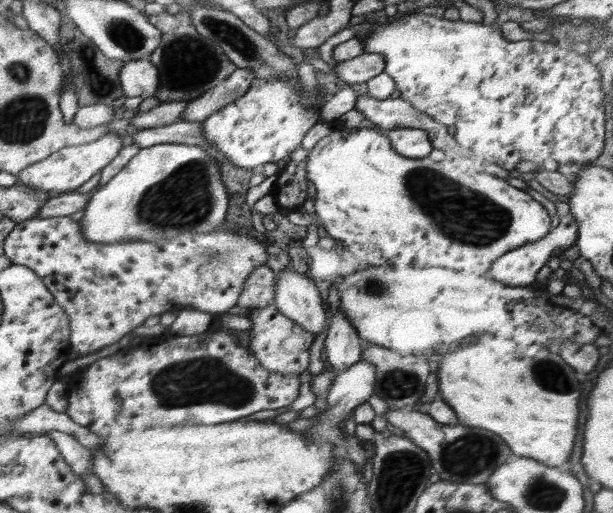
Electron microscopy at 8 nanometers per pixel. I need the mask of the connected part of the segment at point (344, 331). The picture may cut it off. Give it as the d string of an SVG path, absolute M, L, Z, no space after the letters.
M342 309L332 316L332 324L328 328L324 350L335 374L342 373L361 360L359 335L350 323L350 319L346 317L346 313L342 313Z

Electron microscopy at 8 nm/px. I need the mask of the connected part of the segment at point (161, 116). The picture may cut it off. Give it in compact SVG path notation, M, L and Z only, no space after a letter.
M186 101L163 102L160 105L142 112L137 111L129 120L132 127L148 129L173 124L182 118L182 110L188 106Z

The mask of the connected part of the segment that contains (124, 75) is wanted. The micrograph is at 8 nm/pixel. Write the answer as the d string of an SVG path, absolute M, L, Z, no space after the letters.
M149 59L126 61L120 70L119 79L126 98L158 98L158 69Z

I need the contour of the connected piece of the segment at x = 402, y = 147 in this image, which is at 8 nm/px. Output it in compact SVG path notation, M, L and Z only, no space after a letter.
M400 128L385 132L388 145L406 158L428 157L434 150L428 134L418 128Z

